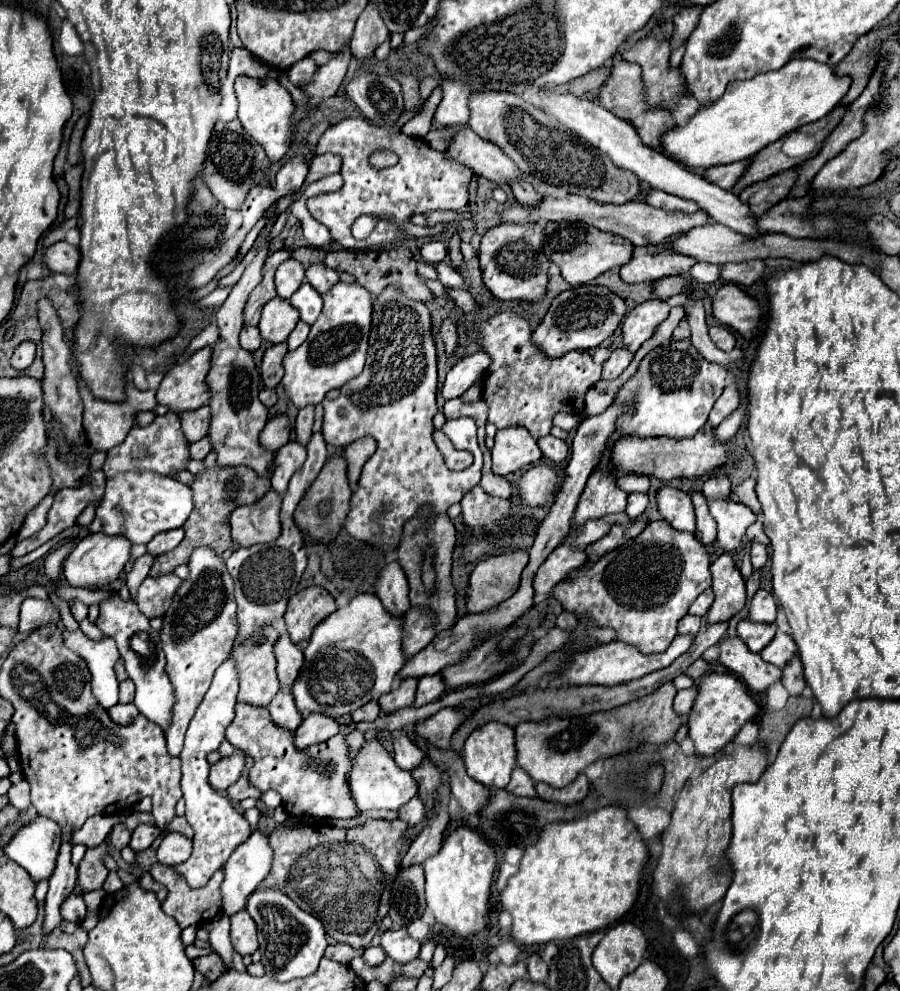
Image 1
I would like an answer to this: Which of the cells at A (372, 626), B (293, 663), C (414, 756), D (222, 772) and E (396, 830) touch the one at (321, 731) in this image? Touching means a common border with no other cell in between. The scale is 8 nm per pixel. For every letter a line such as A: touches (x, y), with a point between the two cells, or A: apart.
A: touches (322, 713)
B: apart
C: apart
D: apart
E: apart

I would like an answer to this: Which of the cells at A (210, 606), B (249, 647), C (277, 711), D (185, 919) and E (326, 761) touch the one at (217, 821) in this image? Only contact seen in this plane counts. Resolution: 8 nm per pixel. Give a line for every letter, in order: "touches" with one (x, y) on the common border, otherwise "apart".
A: touches (201, 701)
B: touches (237, 674)
C: apart
D: touches (189, 884)
E: touches (231, 720)

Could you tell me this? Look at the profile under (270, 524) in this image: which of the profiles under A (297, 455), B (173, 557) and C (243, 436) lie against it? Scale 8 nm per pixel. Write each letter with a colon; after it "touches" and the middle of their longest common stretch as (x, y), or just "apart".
A: touches (277, 492)
B: touches (237, 507)
C: apart

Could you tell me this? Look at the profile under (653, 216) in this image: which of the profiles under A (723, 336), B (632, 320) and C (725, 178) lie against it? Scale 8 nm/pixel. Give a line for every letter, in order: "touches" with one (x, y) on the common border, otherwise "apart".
A: apart
B: apart
C: apart

